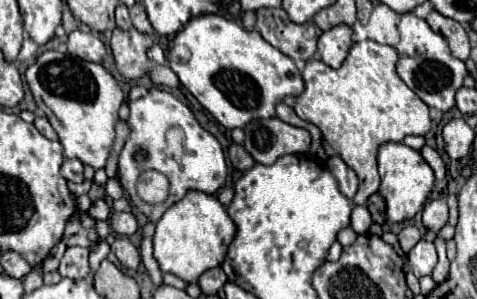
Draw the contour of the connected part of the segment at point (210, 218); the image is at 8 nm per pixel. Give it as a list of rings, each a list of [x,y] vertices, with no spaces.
[[[190,191],[156,223],[152,237],[154,259],[162,273],[172,273],[188,283],[196,283],[206,269],[218,267],[224,261],[230,237],[234,237],[234,221],[230,221],[226,207],[214,195]]]

